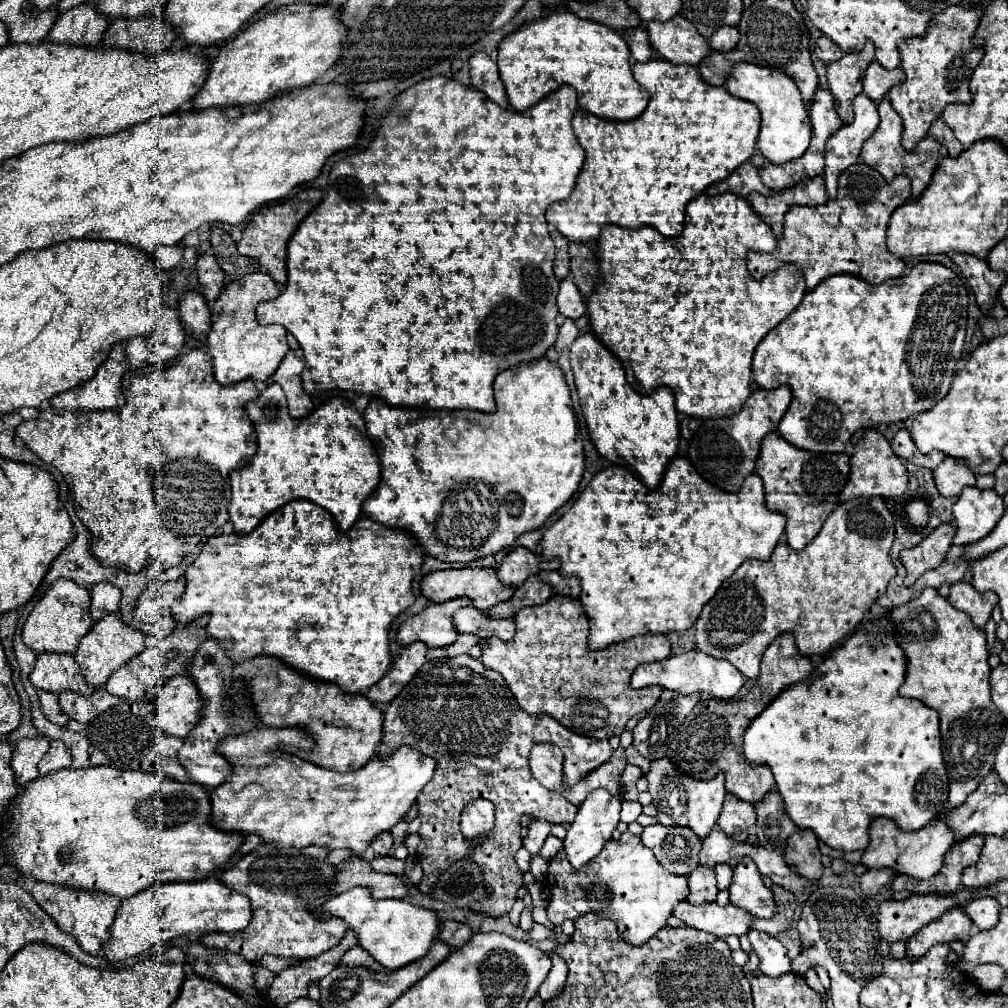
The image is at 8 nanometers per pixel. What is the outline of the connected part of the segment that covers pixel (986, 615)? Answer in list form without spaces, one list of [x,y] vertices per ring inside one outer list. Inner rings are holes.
[[[960,581],[960,583],[954,583],[954,585],[950,587],[948,601],[950,601],[956,609],[966,611],[966,615],[972,619],[972,623],[974,623],[976,627],[984,627],[986,621],[990,619],[990,613],[992,613],[992,609],[994,609],[994,605],[998,603],[998,595],[992,593],[992,591],[980,593],[980,591],[976,591],[970,583]]]

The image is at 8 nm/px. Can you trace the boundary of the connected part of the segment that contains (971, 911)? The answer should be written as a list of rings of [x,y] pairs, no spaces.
[[[980,897],[980,899],[968,901],[964,905],[964,911],[978,925],[978,929],[992,929],[998,923],[1000,903],[994,897]]]

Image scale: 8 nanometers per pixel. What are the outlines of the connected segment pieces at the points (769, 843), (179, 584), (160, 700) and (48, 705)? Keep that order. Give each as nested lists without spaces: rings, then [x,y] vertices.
[[[772,789],[772,793],[768,793],[762,801],[758,801],[756,813],[758,823],[754,833],[762,847],[784,847],[790,833],[798,829],[786,815],[782,797],[778,795],[776,789]]]
[[[170,581],[154,589],[144,589],[136,603],[136,619],[150,625],[162,625],[164,635],[170,635],[176,629],[176,621],[170,613],[172,603],[184,593],[184,581]]]
[[[174,675],[154,699],[154,725],[168,735],[186,739],[200,719],[200,693],[186,675]]]
[[[38,691],[38,697],[40,697],[40,705],[42,705],[44,715],[46,715],[52,723],[66,725],[66,723],[70,721],[70,717],[66,717],[66,713],[62,713],[62,709],[60,709],[60,705],[58,705],[58,695]]]

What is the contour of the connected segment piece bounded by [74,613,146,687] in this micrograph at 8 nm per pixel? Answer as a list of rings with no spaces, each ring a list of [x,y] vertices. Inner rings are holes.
[[[110,613],[110,617],[104,617],[102,621],[96,621],[92,629],[82,637],[78,651],[74,653],[74,659],[84,669],[84,677],[92,687],[98,687],[108,681],[108,677],[126,661],[136,657],[146,645],[146,633],[126,625],[120,617],[120,613]]]

